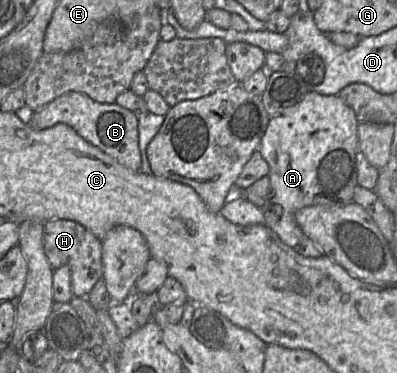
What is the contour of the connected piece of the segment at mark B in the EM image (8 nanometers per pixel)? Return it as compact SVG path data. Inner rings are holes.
M68 92L34 111L28 125L34 130L44 130L56 124L70 126L84 140L111 156L124 167L132 171L140 170L138 116L129 109L116 103L96 102L84 93Z

